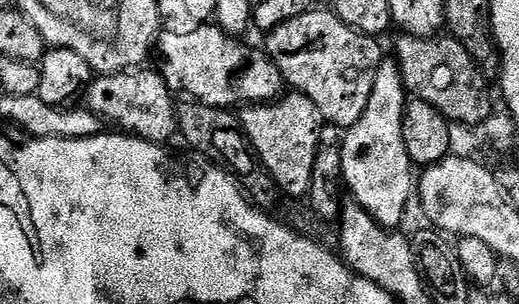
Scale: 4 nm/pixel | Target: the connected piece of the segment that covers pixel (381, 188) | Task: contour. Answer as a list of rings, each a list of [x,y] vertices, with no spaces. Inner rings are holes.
[[[385,59],[376,72],[370,102],[362,118],[343,133],[344,145],[338,148],[338,168],[344,171],[344,180],[352,191],[351,199],[389,230],[401,227],[404,211],[414,200],[414,165],[400,137],[405,103],[406,89],[400,67],[395,59]]]

